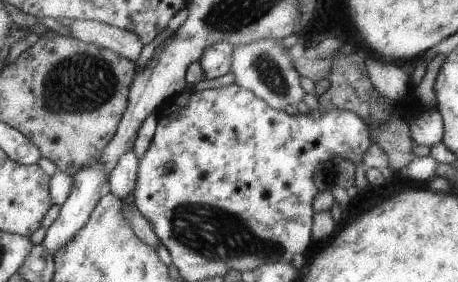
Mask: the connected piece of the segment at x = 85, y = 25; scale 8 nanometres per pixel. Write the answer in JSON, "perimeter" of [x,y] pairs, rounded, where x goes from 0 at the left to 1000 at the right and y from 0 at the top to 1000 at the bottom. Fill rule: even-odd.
{"perimeter":[[[162,71],[148,99],[153,128],[175,145],[242,174],[290,220],[306,202],[312,152],[306,131],[288,110],[210,71]]]}

